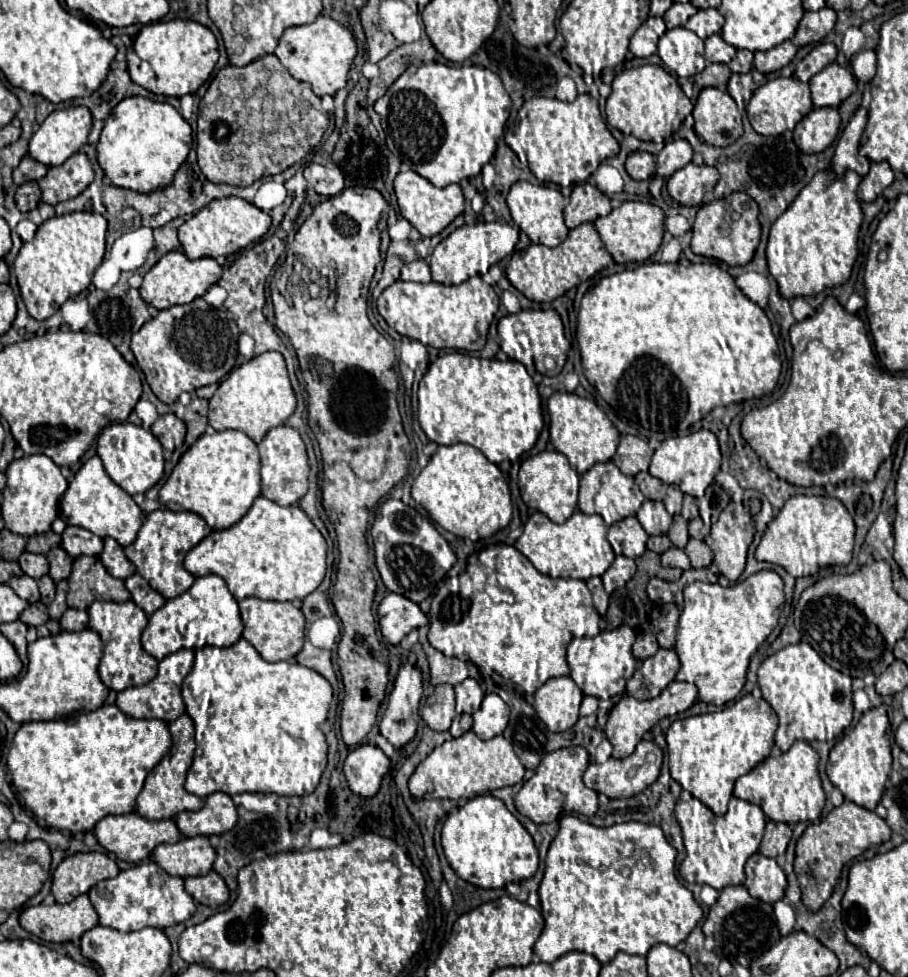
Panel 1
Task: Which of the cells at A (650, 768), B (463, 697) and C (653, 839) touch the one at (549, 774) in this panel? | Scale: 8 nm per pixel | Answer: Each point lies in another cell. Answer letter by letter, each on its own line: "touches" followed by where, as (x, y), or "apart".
A: touches (586, 785)
B: apart
C: touches (562, 814)

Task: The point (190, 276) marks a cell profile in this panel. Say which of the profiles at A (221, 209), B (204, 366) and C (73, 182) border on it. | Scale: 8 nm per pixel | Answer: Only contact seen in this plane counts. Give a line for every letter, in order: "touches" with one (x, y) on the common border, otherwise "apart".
A: touches (199, 257)
B: touches (181, 304)
C: apart

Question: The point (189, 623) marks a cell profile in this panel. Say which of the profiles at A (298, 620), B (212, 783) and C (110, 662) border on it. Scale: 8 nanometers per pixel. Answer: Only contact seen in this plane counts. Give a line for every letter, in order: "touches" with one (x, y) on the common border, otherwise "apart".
A: touches (241, 619)
B: touches (219, 647)
C: touches (143, 646)

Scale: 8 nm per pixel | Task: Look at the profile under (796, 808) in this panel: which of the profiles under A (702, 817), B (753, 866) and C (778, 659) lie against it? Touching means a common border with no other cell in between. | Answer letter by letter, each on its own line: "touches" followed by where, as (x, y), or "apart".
A: touches (752, 803)
B: apart
C: touches (793, 743)

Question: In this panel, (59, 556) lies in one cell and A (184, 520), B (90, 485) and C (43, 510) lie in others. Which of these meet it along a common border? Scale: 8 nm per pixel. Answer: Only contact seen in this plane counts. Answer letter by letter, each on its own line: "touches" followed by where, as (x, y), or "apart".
A: apart
B: apart
C: apart

